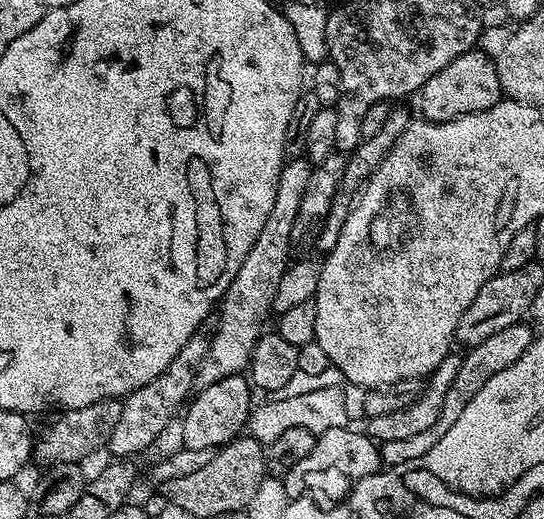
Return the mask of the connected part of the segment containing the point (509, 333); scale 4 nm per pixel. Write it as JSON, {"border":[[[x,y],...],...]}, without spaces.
{"border":[[[518,325],[504,327],[504,331],[496,331],[496,335],[484,339],[484,343],[473,346],[467,352],[470,354],[462,357],[462,366],[460,371],[456,371],[456,379],[452,379],[452,387],[448,387],[448,396],[444,399],[444,411],[440,411],[440,417],[436,419],[436,423],[432,423],[432,427],[428,427],[428,431],[420,431],[420,435],[412,435],[412,439],[400,439],[396,443],[381,443],[381,464],[389,467],[408,463],[412,459],[420,459],[420,455],[429,451],[441,439],[444,431],[448,431],[448,427],[452,427],[452,423],[456,423],[456,419],[460,419],[460,414],[464,412],[464,407],[468,407],[468,403],[472,403],[476,391],[480,391],[480,387],[484,387],[484,383],[488,383],[488,379],[492,379],[492,375],[497,375],[499,371],[504,371],[504,367],[512,367],[512,363],[516,363],[520,352],[519,331]]]}

